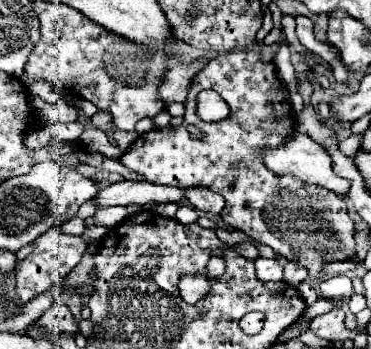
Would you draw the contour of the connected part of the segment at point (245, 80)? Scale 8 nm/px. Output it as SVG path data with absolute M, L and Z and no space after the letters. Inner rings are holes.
M257 49L221 53L197 73L185 101L183 119L201 129L203 137L193 139L185 125L153 129L137 137L123 153L121 163L151 183L181 189L207 187L223 195L225 207L221 219L229 227L245 231L251 239L273 247L285 259L299 261L309 269L309 277L317 279L323 263L355 255L355 223L337 193L295 181L295 177L273 175L263 161L251 153L251 149L259 145L279 145L283 137L293 133L295 115L289 101L289 93L277 77L275 65L263 65ZM203 89L213 89L227 101L231 109L229 117L217 123L203 123L195 117L195 99Z

